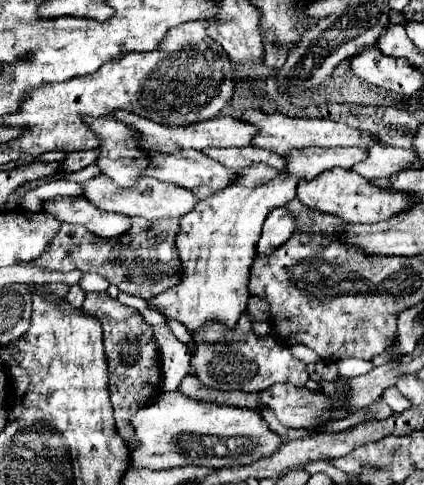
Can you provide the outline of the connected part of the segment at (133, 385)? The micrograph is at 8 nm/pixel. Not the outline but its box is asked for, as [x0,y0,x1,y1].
[83,292,161,438]

